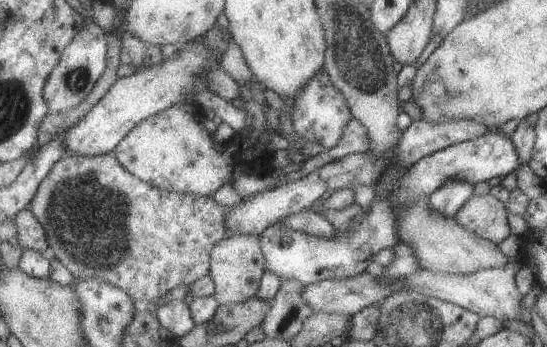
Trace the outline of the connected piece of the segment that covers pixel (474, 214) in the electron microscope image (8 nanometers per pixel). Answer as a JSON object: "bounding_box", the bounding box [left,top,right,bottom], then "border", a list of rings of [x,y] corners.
{"bounding_box":[454,194,511,244],"border":[[[491,194],[473,195],[454,216],[459,226],[475,232],[493,244],[500,244],[511,234],[507,218],[508,208]]]}

